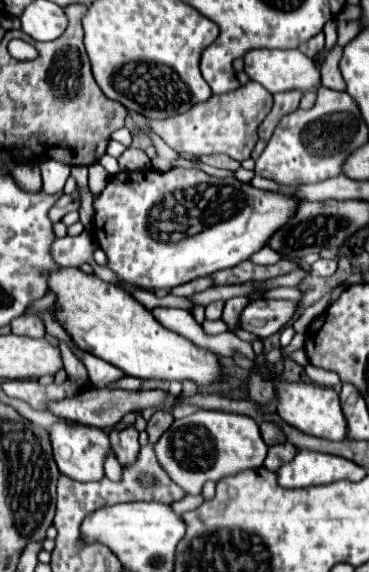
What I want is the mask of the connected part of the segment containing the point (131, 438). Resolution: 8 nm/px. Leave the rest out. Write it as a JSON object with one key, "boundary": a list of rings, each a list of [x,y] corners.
{"boundary":[[[126,428],[122,432],[112,430],[110,432],[110,442],[112,442],[112,450],[114,450],[120,466],[128,466],[128,464],[138,460],[136,454],[140,454],[140,444],[138,444],[136,428]]]}

